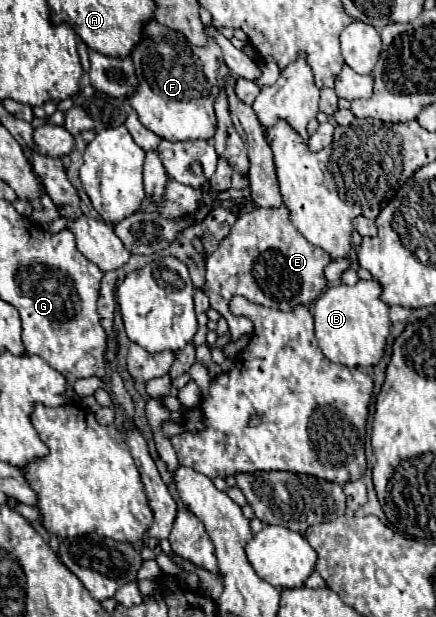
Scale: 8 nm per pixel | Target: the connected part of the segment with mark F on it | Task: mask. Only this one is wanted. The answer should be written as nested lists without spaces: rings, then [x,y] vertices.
[[[154,18],[144,22],[142,40],[130,54],[140,84],[126,98],[136,110],[140,122],[170,142],[178,140],[210,140],[216,132],[214,98],[218,96],[218,68],[222,50],[214,38],[204,46],[190,44],[180,32],[158,24]]]

